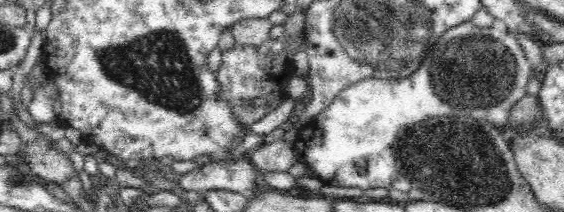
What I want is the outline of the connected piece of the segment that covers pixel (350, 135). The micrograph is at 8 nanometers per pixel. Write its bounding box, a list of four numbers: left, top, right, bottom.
[294,20,533,191]

